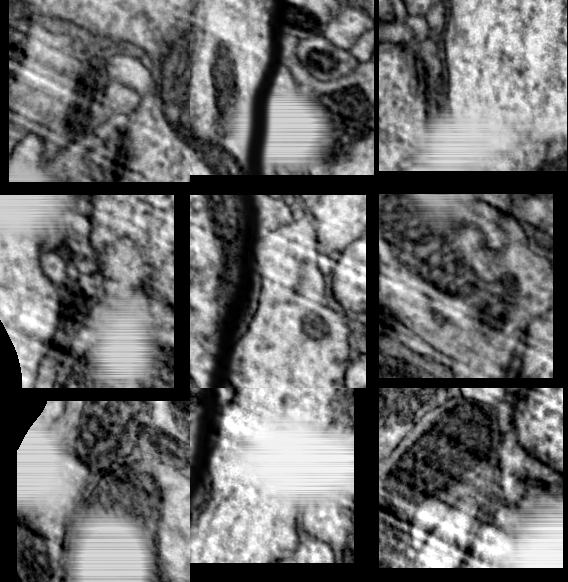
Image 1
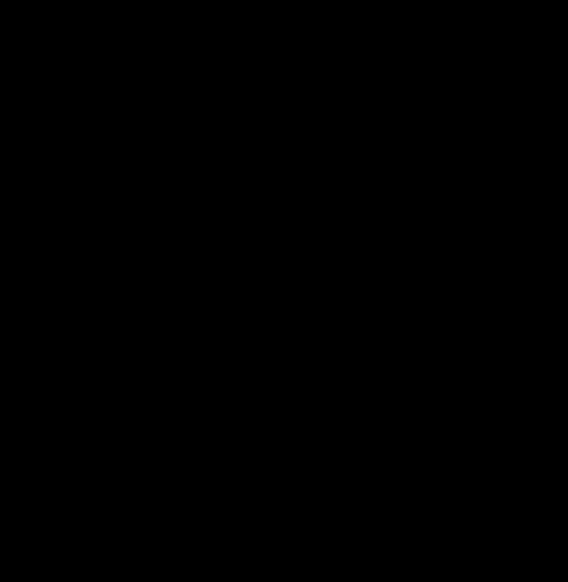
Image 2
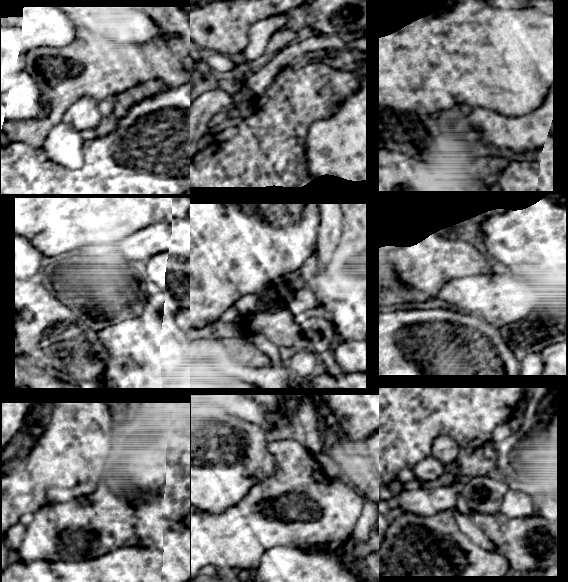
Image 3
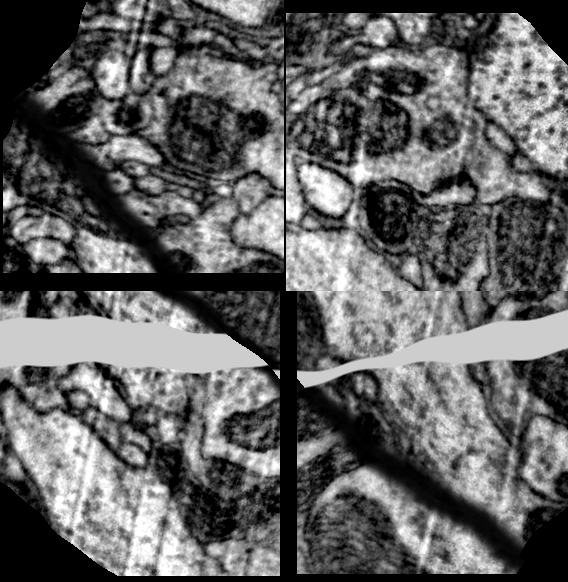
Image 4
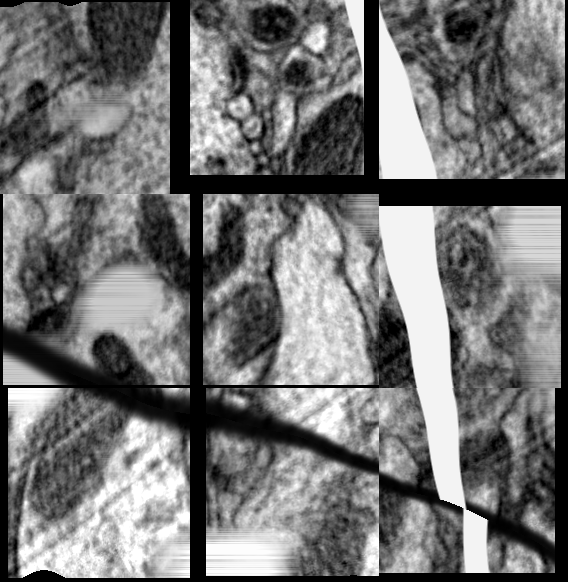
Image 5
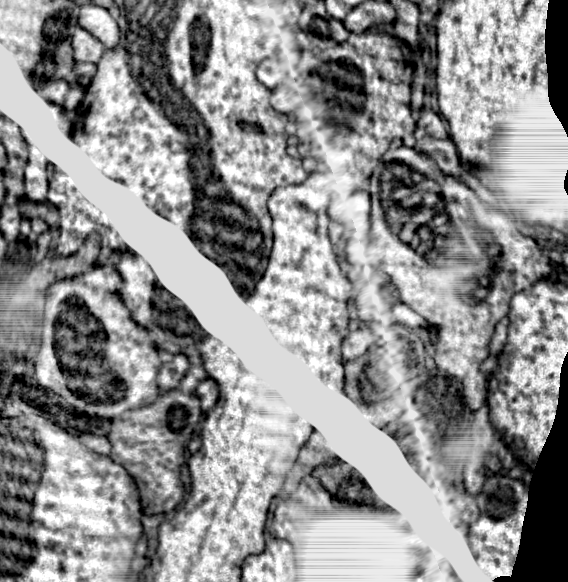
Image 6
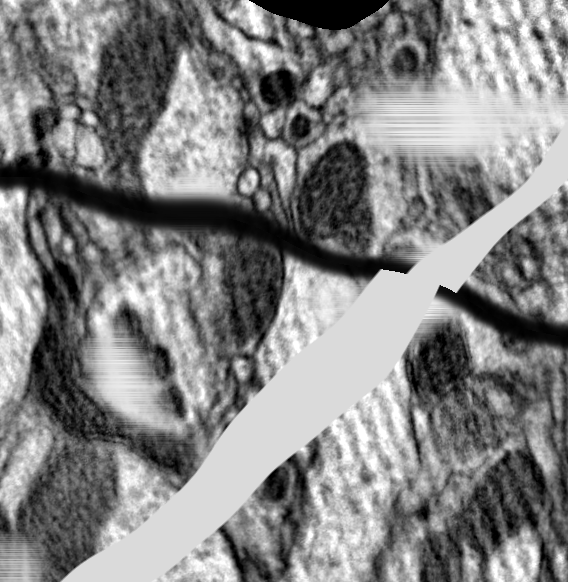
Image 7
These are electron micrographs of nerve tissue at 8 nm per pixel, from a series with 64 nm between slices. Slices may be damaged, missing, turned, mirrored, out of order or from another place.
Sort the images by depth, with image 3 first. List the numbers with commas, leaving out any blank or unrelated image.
3, 5, 7, 4, 6, 1

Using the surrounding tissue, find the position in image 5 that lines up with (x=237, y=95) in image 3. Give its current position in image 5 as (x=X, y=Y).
(x=509, y=158)

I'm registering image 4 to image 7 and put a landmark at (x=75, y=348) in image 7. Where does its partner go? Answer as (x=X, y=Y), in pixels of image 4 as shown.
(x=208, y=483)

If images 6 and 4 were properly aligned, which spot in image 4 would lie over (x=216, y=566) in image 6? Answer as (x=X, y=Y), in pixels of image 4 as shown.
(x=519, y=511)

